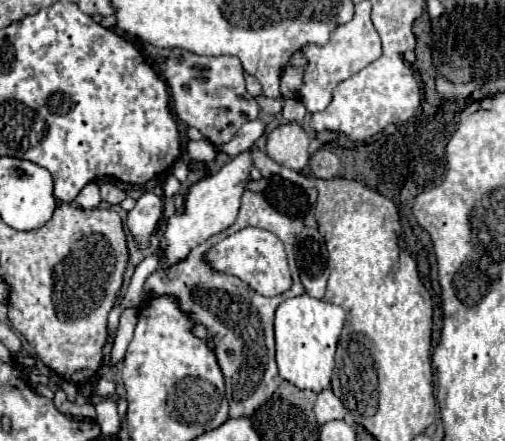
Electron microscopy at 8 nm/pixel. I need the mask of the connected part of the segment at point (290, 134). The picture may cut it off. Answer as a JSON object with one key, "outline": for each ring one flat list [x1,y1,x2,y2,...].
{"outline":[[296,122,278,126,268,134,266,152,268,156,290,170,304,170,310,162,310,134]]}

